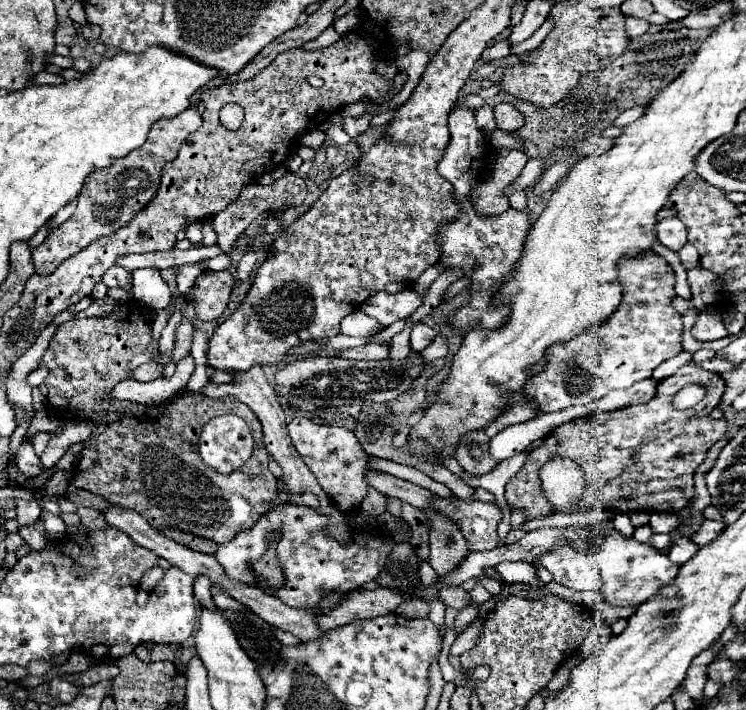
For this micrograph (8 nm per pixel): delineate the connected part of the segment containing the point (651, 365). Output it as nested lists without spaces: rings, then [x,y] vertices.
[[[640,252],[634,258],[622,258],[618,262],[618,282],[622,286],[622,302],[608,316],[608,322],[602,322],[594,328],[584,330],[580,336],[574,336],[568,342],[552,344],[544,354],[544,364],[540,372],[528,376],[524,392],[532,396],[540,412],[556,412],[574,404],[590,404],[600,400],[606,392],[616,388],[630,388],[634,382],[646,380],[652,376],[652,370],[668,358],[674,358],[682,352],[682,316],[674,310],[672,298],[674,292],[674,270],[670,264],[656,252]]]

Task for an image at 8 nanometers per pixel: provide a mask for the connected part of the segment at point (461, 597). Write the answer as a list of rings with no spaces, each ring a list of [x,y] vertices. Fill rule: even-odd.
[[[444,588],[440,590],[440,598],[444,600],[446,606],[452,606],[452,608],[464,608],[468,604],[468,592],[464,592],[462,588]]]

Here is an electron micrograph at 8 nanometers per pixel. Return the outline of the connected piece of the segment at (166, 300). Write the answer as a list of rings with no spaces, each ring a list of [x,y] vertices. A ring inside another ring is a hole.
[[[146,268],[146,270],[132,274],[132,284],[134,284],[132,292],[138,302],[150,306],[152,310],[168,308],[172,294],[170,294],[170,290],[158,270]]]

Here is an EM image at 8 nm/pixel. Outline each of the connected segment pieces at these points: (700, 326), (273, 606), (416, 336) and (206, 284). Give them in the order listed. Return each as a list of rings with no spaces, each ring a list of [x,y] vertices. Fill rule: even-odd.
[[[700,312],[696,316],[694,326],[690,328],[690,334],[700,340],[700,342],[708,342],[708,340],[718,340],[726,336],[726,328],[722,324],[722,316],[712,314],[712,312]]]
[[[236,588],[236,592],[232,592],[232,598],[246,604],[254,614],[258,614],[268,624],[292,632],[302,642],[314,640],[322,634],[320,628],[316,628],[316,622],[312,620],[314,612],[290,608],[278,598],[268,596],[258,588]]]
[[[416,322],[416,324],[412,326],[410,346],[412,346],[416,352],[420,352],[420,350],[424,350],[424,348],[432,342],[434,336],[436,336],[436,332],[434,332],[428,324],[424,324],[424,322]]]
[[[206,270],[194,280],[194,286],[184,294],[184,298],[188,300],[188,304],[194,306],[198,320],[210,322],[224,314],[234,282],[236,280],[232,272],[228,270],[224,272]]]

